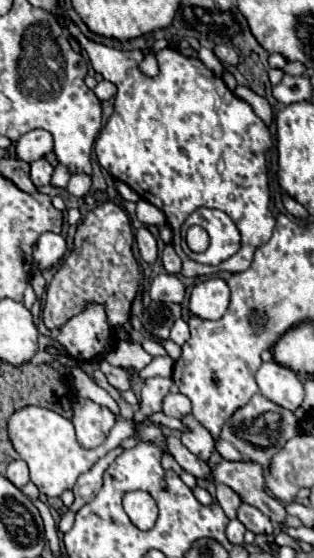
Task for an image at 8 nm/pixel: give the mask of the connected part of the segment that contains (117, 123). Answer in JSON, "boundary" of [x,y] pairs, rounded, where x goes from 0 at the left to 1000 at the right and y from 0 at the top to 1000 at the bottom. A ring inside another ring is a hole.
{"boundary":[[[207,34],[207,56],[277,91],[296,124],[315,127],[341,145],[354,145],[373,156],[366,199],[303,253],[303,278],[315,274],[309,289],[347,314],[404,328],[462,360],[500,367],[525,382],[532,400],[551,410],[551,443],[583,468],[576,493],[621,500],[646,493],[685,493],[697,486],[729,489],[780,486],[799,475],[812,446],[863,428],[863,414],[876,407],[876,389],[857,375],[857,335],[844,303],[844,260],[863,263],[863,238],[838,220],[838,213],[812,206],[793,185],[755,177],[723,159],[710,142],[691,138],[672,124],[659,124],[634,106],[589,102],[570,91],[532,84],[494,99],[506,113],[506,134],[468,138],[462,131],[449,131],[443,120],[449,95],[462,99],[462,91],[449,88],[392,91],[373,84],[341,84],[328,77],[290,73],[220,34]],[[634,371],[685,371],[717,378],[729,389],[761,389],[761,410],[774,425],[768,453],[748,453],[742,461],[729,461],[729,468],[691,478],[608,468],[570,439],[570,410],[583,396]]]}

